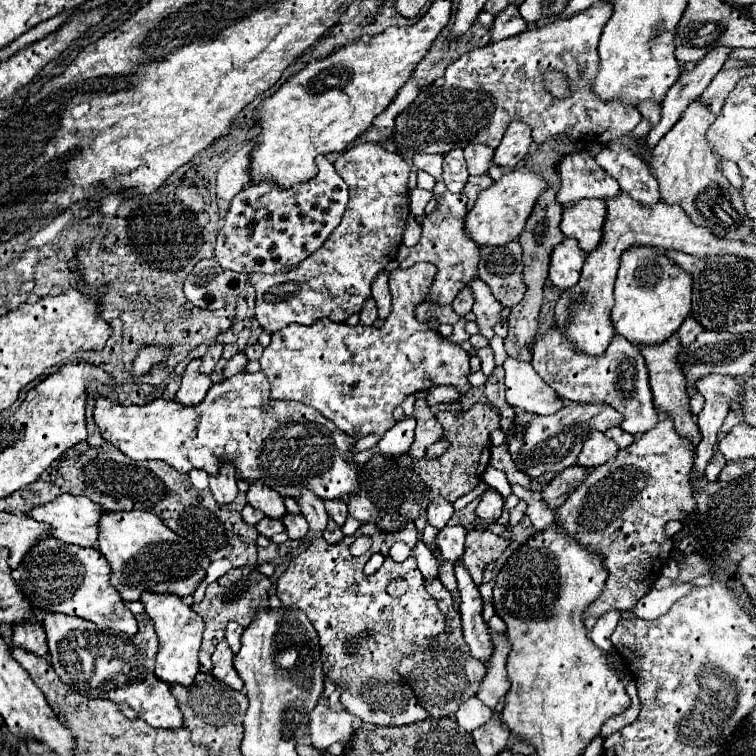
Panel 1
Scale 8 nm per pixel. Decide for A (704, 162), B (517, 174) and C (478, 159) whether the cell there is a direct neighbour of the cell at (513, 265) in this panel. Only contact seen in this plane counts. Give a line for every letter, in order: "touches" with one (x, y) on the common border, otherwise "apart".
A: apart
B: touches (499, 245)
C: apart

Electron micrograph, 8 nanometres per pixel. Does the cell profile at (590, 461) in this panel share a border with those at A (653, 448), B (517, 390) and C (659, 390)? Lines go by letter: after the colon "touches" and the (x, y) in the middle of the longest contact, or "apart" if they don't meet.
A: touches (606, 461)
B: apart
C: apart

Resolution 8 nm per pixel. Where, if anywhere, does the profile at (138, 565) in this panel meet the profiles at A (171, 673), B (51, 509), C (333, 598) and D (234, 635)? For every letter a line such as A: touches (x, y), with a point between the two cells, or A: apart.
A: touches (160, 593)
B: touches (98, 529)
C: apart
D: apart

